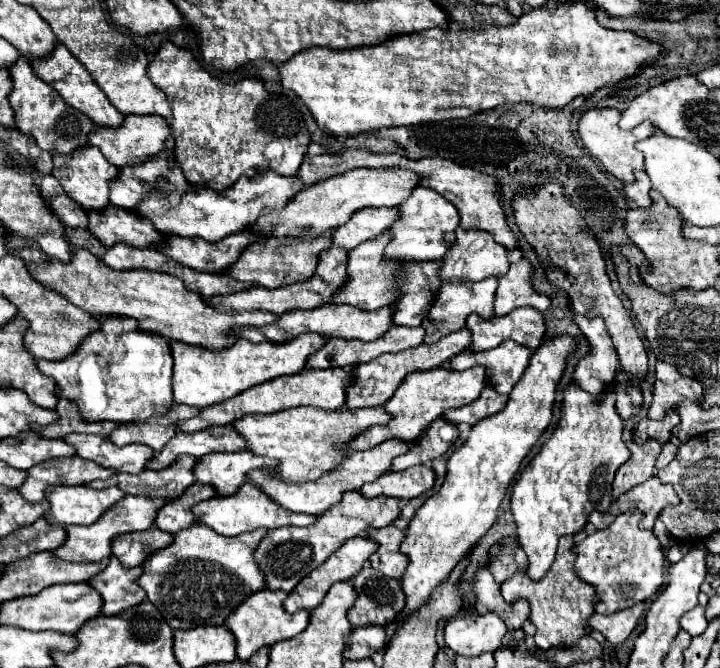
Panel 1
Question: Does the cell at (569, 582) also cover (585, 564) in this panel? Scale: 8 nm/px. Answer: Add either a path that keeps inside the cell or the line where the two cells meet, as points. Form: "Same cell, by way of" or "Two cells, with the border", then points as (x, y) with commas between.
Two cells, with the border (575, 545), (572, 548), (572, 552), (577, 554), (574, 564), (576, 574), (584, 582), (592, 584), (596, 589), (597, 601), (595, 601), (595, 611)

